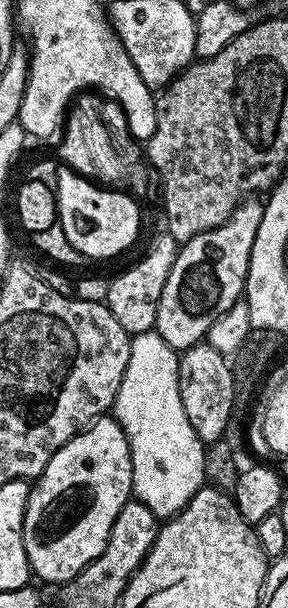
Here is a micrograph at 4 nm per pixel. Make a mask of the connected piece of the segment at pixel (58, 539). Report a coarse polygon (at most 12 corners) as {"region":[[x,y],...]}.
{"region":[[114,417],[31,484],[33,576],[69,583],[106,549],[132,494]]}

